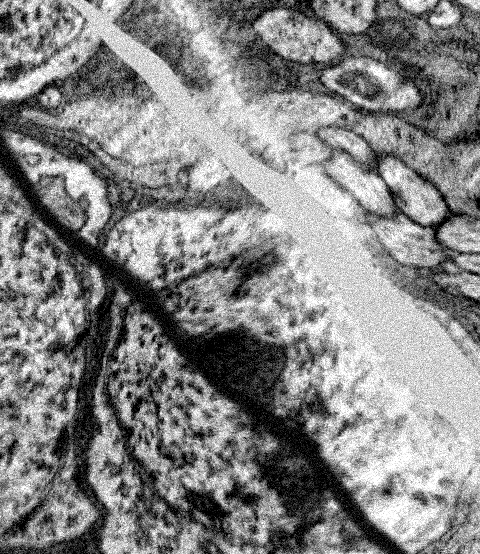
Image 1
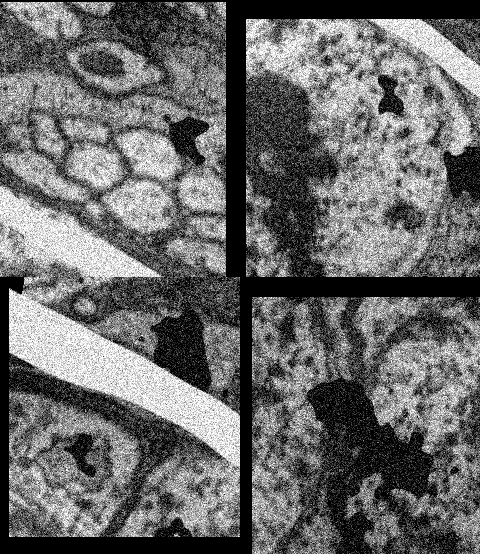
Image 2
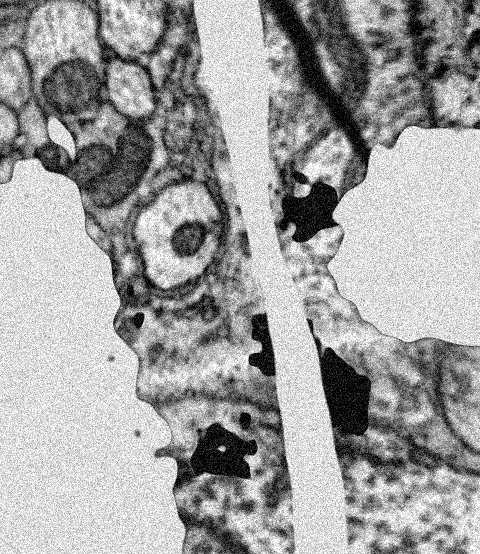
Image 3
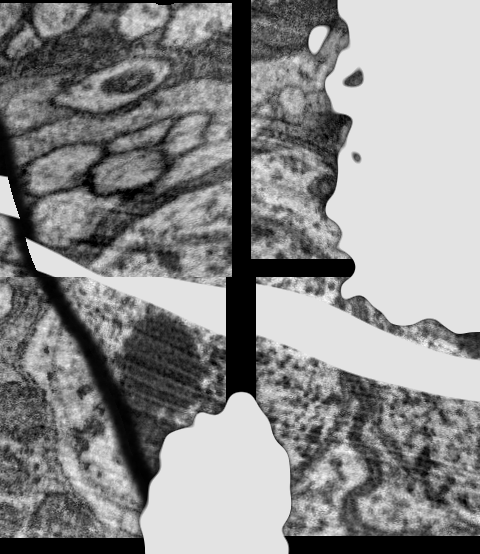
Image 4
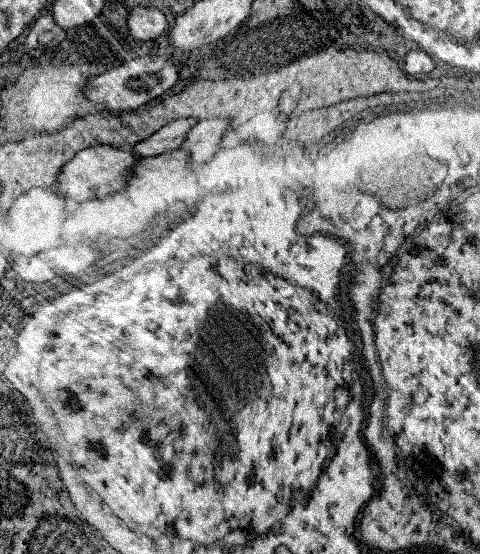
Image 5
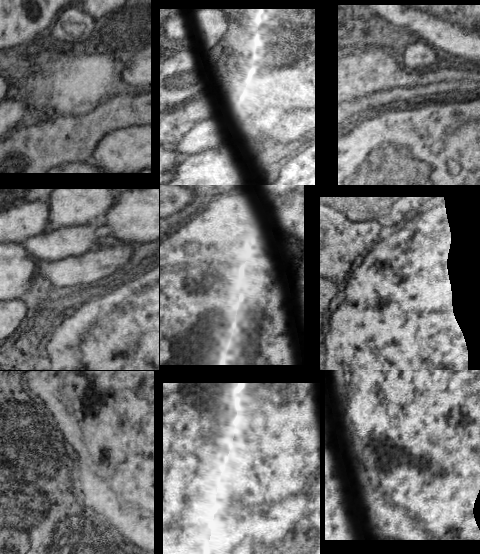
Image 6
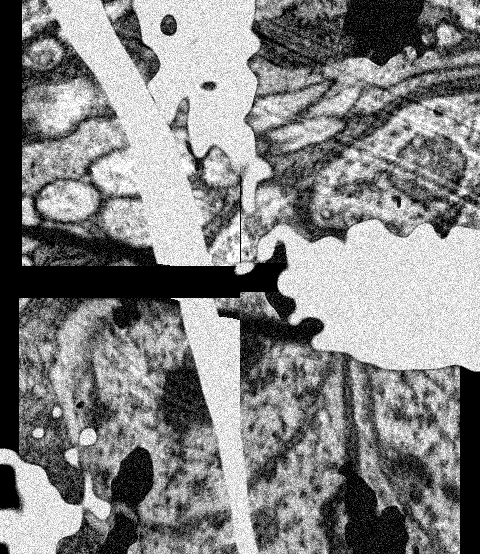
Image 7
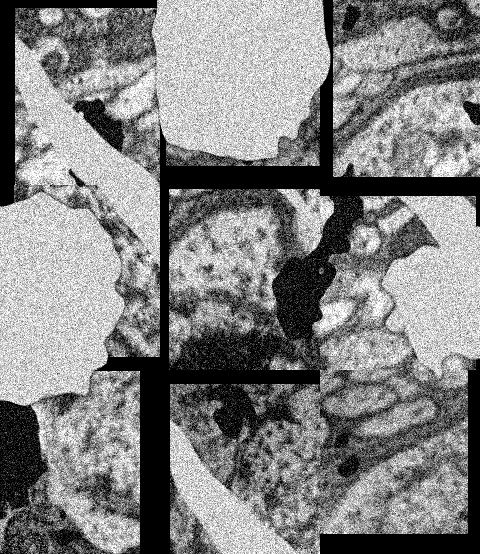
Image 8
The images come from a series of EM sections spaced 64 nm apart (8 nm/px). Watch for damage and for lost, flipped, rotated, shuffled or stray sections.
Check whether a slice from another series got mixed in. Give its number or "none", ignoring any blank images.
3

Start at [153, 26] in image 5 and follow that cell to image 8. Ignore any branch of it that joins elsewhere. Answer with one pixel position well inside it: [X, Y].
[51, 15]

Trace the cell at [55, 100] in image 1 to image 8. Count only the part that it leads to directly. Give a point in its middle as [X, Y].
[449, 18]

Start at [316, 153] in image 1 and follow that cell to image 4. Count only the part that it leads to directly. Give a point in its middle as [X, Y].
[185, 137]

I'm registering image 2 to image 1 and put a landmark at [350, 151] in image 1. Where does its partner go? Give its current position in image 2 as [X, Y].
[98, 142]

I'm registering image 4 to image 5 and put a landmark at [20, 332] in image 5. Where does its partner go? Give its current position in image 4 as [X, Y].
[42, 319]

